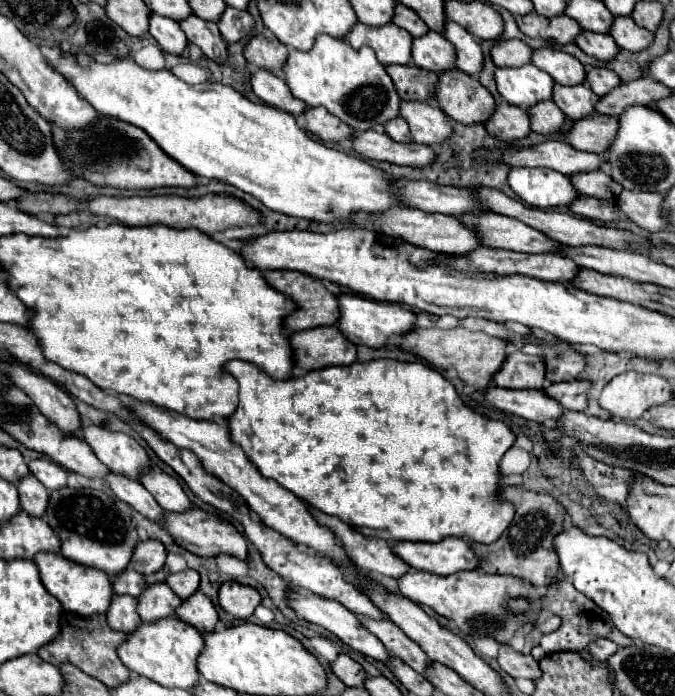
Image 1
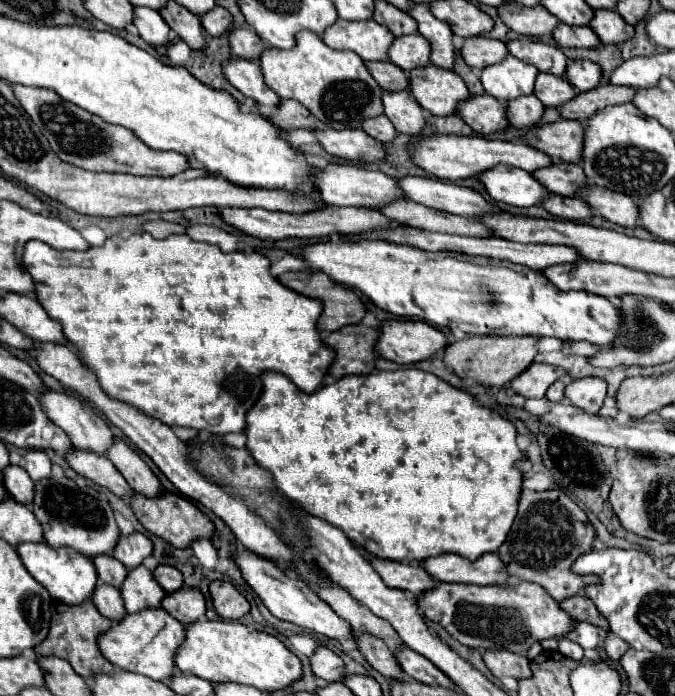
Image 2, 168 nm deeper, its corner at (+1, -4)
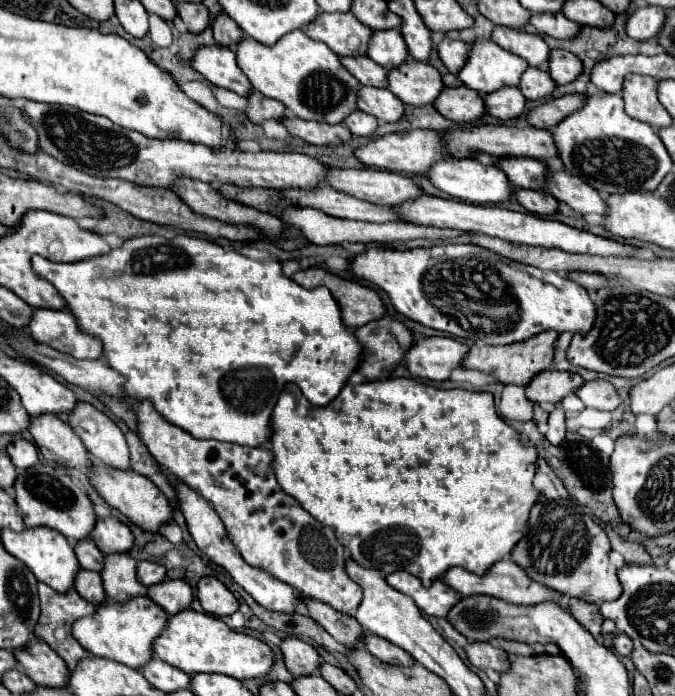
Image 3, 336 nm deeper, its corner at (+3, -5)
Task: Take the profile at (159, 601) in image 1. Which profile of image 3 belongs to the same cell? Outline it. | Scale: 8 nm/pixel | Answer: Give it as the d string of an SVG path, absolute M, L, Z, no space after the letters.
M126 553L106 555L102 581L104 581L108 599L114 599L116 603L126 603L132 597L146 595L148 589L138 581L136 567L138 567L138 561Z

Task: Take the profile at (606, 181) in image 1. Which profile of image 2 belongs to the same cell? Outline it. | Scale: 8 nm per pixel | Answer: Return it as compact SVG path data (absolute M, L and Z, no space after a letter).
M556 162L544 170L532 172L544 188L548 188L552 194L560 196L574 196L574 192L586 184L586 176L580 164L568 164L568 162Z

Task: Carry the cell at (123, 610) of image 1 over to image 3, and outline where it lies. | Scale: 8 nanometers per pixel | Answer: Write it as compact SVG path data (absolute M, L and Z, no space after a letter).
M84 569L78 571L74 589L82 595L82 599L90 601L96 607L100 607L106 601L106 591L102 587L102 577L98 573L90 573L90 571L84 571Z

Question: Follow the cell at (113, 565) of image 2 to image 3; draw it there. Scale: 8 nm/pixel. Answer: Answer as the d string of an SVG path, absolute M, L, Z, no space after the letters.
M86 541L82 545L76 545L74 551L76 551L76 557L78 557L82 569L102 573L102 569L104 569L104 553L96 547L94 541Z

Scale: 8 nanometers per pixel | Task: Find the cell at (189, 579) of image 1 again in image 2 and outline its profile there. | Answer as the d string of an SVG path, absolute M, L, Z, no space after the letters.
M160 564L160 566L152 572L152 576L154 576L156 582L164 588L166 594L172 594L172 592L176 592L176 590L182 586L182 574L180 574L176 568L172 568L172 566Z

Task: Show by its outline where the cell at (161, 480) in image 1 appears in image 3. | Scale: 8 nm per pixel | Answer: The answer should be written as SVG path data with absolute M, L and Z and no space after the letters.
M78 403L68 421L78 437L86 441L90 455L106 467L130 471L130 451L120 427L90 403Z

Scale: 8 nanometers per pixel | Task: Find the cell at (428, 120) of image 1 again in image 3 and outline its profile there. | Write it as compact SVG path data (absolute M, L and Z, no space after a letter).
M362 87L358 91L358 107L382 123L396 123L404 117L404 103L390 89Z

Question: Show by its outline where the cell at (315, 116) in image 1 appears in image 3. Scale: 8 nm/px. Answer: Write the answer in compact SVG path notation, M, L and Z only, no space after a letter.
M258 91L250 93L248 101L250 101L250 105L246 109L246 115L248 115L248 119L252 123L264 123L266 119L282 121L286 117L286 107L280 101L268 99L262 93L258 93Z

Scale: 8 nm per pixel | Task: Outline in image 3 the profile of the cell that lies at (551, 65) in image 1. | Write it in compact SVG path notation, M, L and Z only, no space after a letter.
M496 27L492 33L492 41L502 49L522 57L530 67L540 67L550 61L550 47L538 35L514 31L508 27Z

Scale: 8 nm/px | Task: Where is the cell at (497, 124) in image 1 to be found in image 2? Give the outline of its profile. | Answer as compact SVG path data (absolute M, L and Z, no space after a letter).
M470 94L468 100L462 100L456 106L456 114L478 134L488 136L496 130L504 130L508 126L506 106L494 96Z

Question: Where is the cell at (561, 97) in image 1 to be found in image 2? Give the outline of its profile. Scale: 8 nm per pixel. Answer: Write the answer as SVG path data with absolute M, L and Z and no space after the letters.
M540 72L536 76L536 84L534 84L534 96L544 104L544 106L560 106L568 100L572 100L576 96L574 88L558 76L552 74L544 74Z

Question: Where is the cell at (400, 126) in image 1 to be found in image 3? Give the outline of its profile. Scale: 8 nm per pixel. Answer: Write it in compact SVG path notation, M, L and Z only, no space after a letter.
M362 111L352 113L350 117L346 117L344 123L358 137L370 137L378 129L378 119L374 115L370 115L370 113L362 113Z

